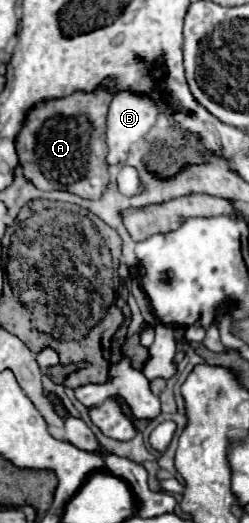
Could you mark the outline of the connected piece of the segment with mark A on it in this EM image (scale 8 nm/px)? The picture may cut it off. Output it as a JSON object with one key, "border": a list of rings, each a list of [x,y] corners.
{"border":[[[97,90],[93,94],[77,92],[77,94],[71,94],[69,98],[49,100],[35,106],[27,114],[25,126],[21,128],[17,136],[19,162],[29,182],[33,182],[39,190],[67,190],[81,198],[91,198],[91,200],[99,198],[109,184],[109,172],[105,162],[105,114],[111,100],[113,100],[113,94]]]}

